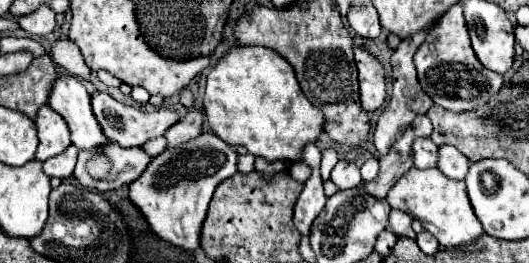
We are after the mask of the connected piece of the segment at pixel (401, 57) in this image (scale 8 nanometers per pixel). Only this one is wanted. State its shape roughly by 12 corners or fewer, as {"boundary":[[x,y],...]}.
{"boundary":[[426,33],[392,53],[394,91],[382,111],[374,145],[386,155],[418,115],[432,107],[422,91],[414,53]]}

